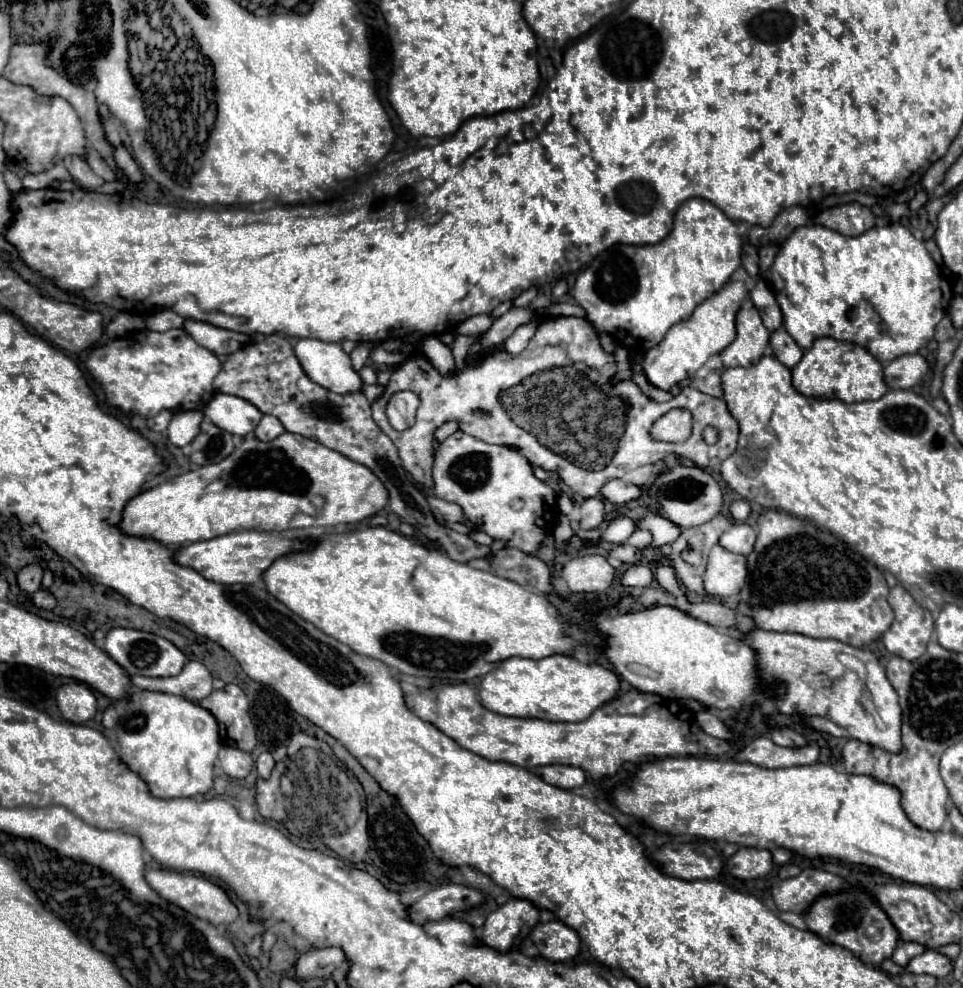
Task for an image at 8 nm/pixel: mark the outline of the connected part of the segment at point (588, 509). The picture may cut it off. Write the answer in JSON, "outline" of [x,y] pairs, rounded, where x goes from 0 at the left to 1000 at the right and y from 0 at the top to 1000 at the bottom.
{"outline":[[[615,503],[615,505],[609,505],[606,509],[604,509],[604,521],[602,521],[602,533],[604,535],[617,535],[617,533],[621,533],[623,529],[625,529],[625,525],[627,525],[627,509],[623,507],[623,505],[619,505],[619,503]]]}

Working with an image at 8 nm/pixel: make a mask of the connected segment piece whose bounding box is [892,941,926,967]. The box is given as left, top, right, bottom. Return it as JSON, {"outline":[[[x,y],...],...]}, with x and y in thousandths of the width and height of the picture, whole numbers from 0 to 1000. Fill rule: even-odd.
{"outline":[[[937,952],[937,954],[930,959],[930,963],[928,963],[928,967],[926,967],[926,973],[933,975],[933,977],[937,977],[937,979],[941,979],[941,975],[943,975],[947,969],[951,969],[951,967],[955,967],[955,965],[960,965],[960,963],[962,963],[962,959],[957,959],[955,954]]]}

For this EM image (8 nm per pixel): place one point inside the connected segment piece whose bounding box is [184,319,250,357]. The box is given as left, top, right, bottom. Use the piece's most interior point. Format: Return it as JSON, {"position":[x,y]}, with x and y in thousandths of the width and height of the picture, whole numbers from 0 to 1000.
{"position":[232,346]}

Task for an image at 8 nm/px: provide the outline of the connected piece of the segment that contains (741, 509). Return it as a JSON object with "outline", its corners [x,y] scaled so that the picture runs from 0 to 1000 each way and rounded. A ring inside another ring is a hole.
{"outline":[[[762,507],[758,511],[758,521],[766,527],[773,527],[779,521],[779,511],[775,507]]]}

